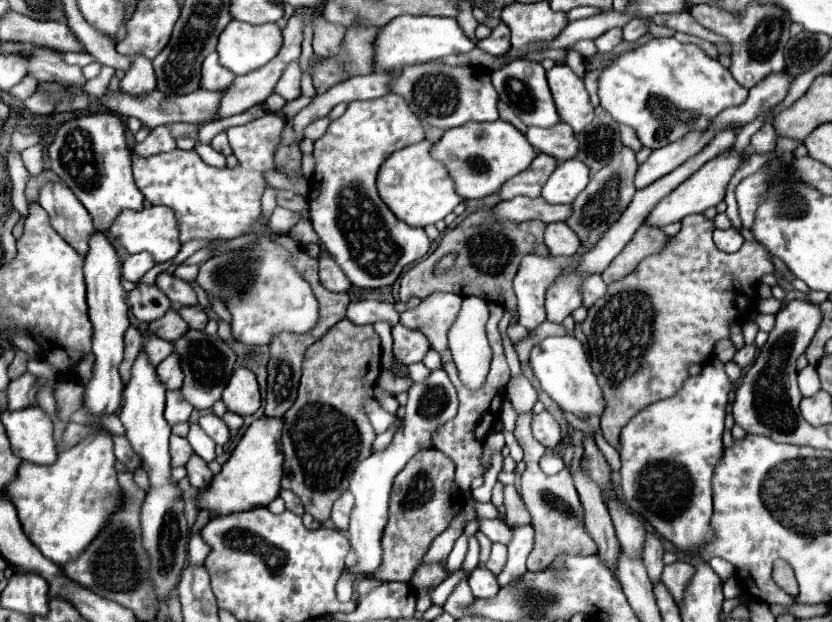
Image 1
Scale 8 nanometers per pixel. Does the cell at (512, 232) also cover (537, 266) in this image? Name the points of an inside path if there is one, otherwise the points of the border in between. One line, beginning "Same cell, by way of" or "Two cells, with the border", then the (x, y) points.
Two cells, with the border (517, 313), (517, 296), (513, 289), (513, 281), (517, 271), (520, 269), (524, 256), (535, 254), (536, 256), (548, 257), (551, 255)

